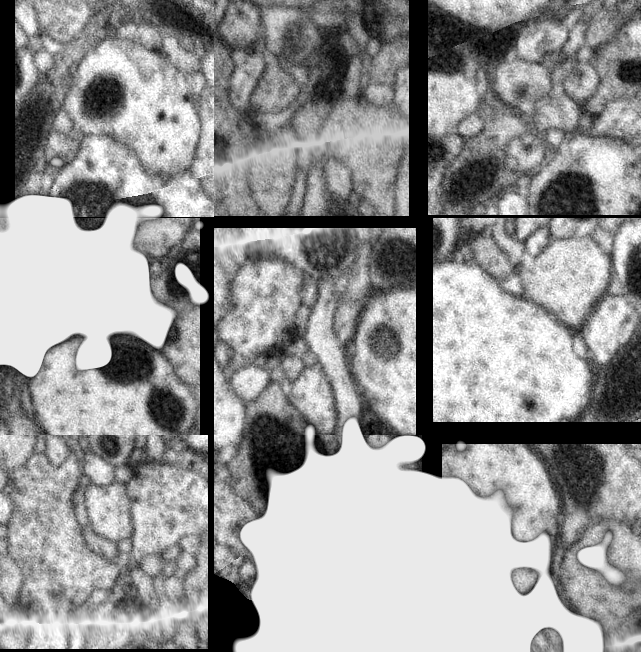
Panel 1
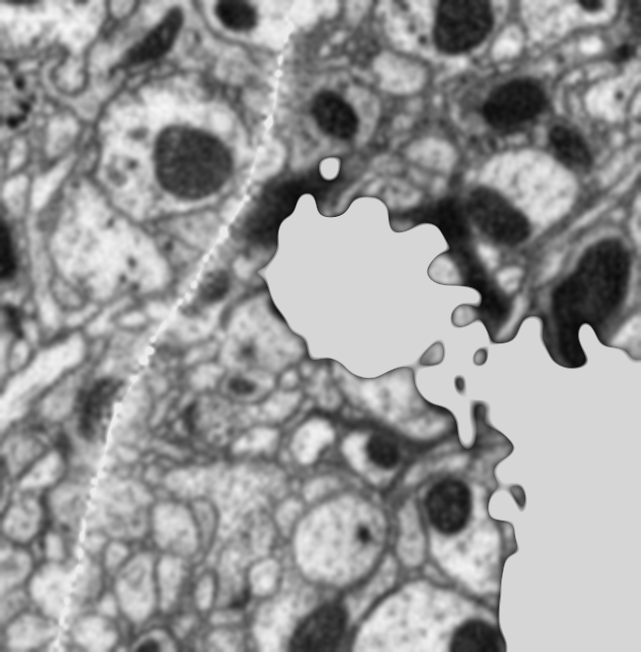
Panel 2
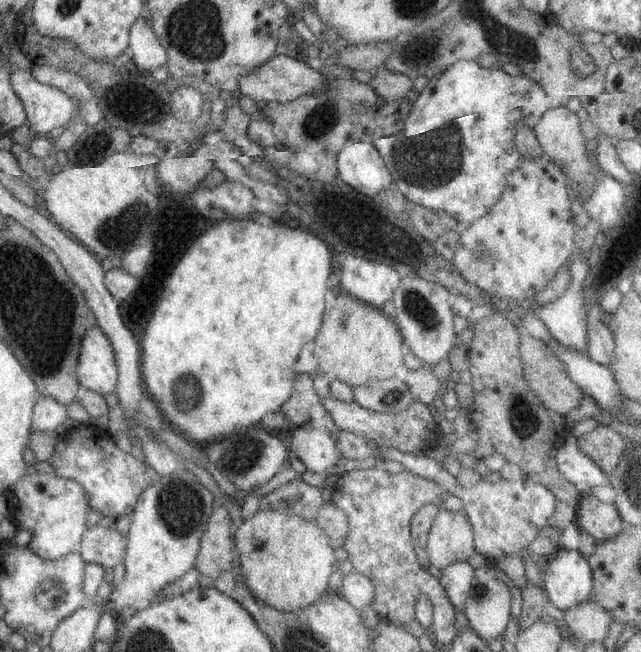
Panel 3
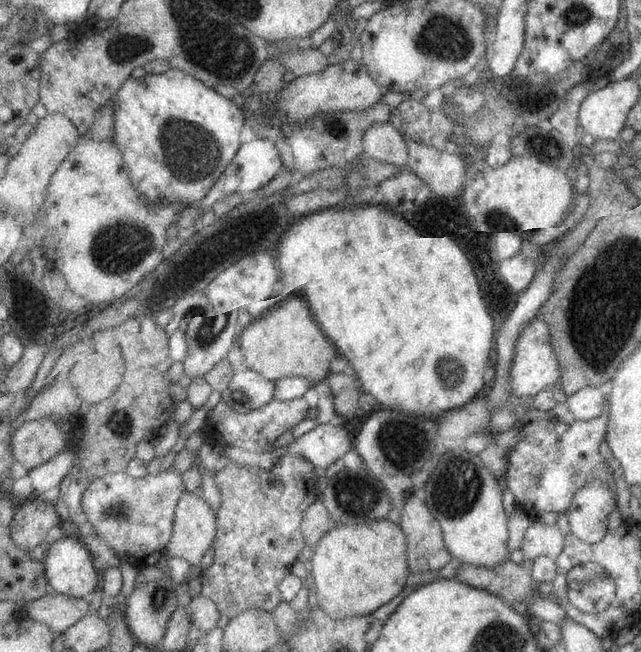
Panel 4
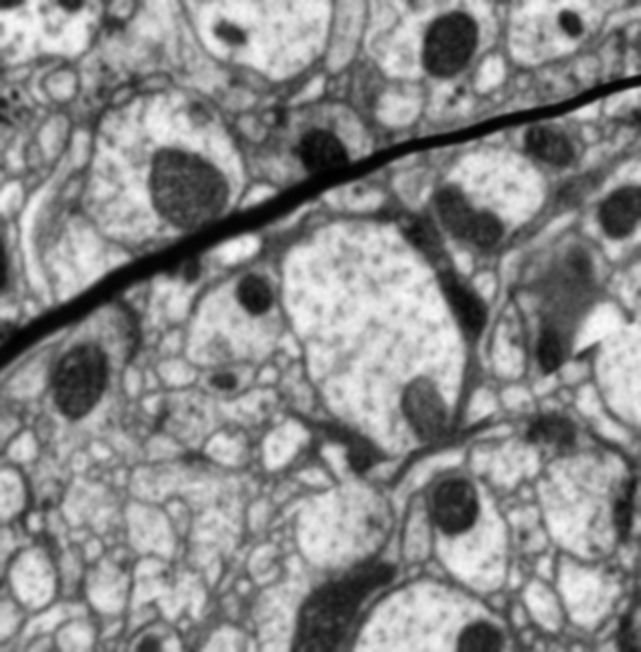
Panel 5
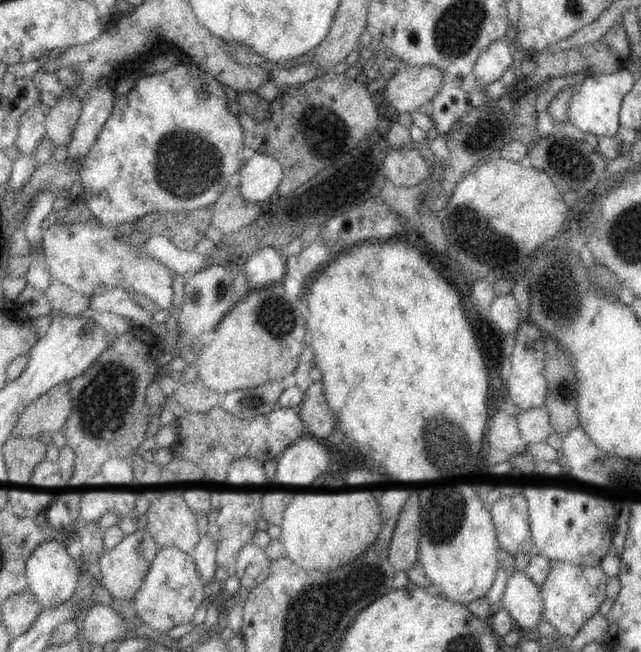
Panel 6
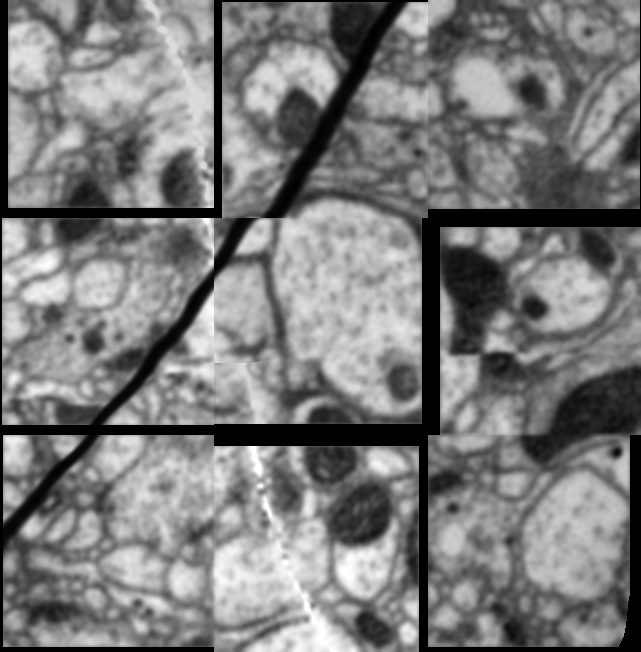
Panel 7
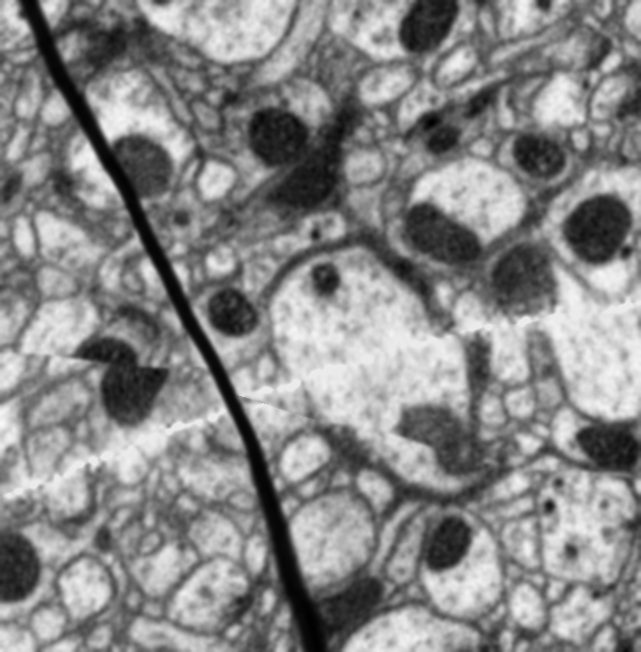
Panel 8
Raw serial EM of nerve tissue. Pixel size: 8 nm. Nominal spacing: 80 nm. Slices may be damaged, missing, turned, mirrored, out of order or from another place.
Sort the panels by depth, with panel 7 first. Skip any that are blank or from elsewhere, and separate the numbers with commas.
7, 4, 1, 3, 2, 5, 6, 8

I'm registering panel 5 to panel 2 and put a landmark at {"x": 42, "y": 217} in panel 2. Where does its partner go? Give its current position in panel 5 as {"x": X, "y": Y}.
{"x": 39, "y": 236}

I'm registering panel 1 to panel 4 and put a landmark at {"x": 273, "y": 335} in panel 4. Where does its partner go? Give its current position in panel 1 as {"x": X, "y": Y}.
{"x": 579, "y": 279}

